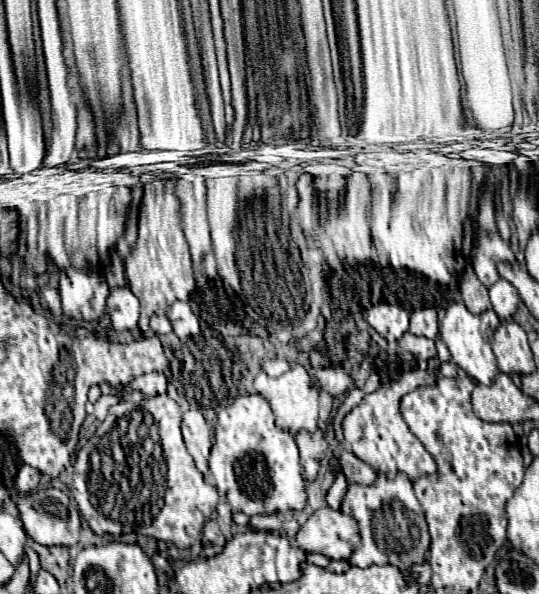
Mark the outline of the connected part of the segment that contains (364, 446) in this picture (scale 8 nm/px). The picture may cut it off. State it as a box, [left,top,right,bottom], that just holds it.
[343,370,435,480]

